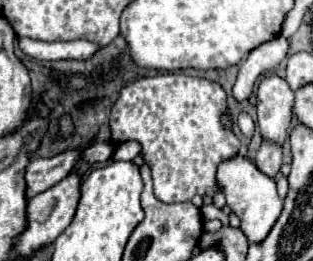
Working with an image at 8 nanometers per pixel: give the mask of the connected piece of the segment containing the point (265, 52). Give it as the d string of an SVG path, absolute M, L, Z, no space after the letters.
M275 36L273 40L263 42L261 46L257 46L239 70L237 82L233 86L233 98L237 102L247 100L255 82L257 82L257 78L263 72L273 70L287 56L287 48L289 48L289 42L283 36Z

